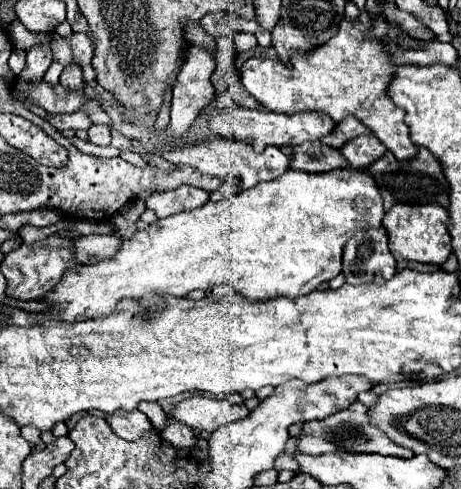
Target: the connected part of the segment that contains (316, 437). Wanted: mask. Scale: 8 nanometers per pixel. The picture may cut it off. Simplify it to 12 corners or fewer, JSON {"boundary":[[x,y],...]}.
{"boundary":[[367,407],[307,421],[277,457],[275,469],[299,473],[293,459],[337,449],[405,457],[405,449],[373,427]]}

